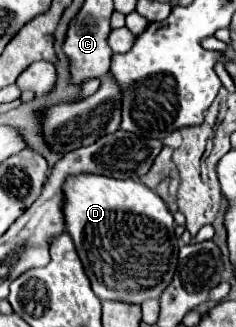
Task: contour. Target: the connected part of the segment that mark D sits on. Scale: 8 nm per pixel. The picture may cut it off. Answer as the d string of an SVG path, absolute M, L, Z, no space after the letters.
M76 174L64 182L64 226L72 236L76 252L84 264L92 290L100 300L122 300L142 304L148 298L158 298L170 284L178 264L178 240L174 234L172 214L162 198L148 186L130 178L116 180L100 174Z

